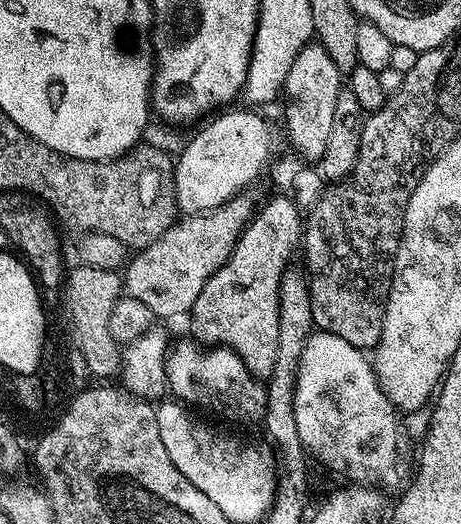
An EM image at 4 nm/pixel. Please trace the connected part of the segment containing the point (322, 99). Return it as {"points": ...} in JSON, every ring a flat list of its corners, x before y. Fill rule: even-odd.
{"points":[[309,44,298,52,294,64,290,64,290,72,284,81,282,91,283,101,288,101,284,106,284,122,288,125,286,138,292,141,292,146,312,164,319,163,322,152,326,152,326,139,330,137,330,127,334,120,334,107,338,101,338,92,342,89,342,73,335,67,334,62,319,44]]}

